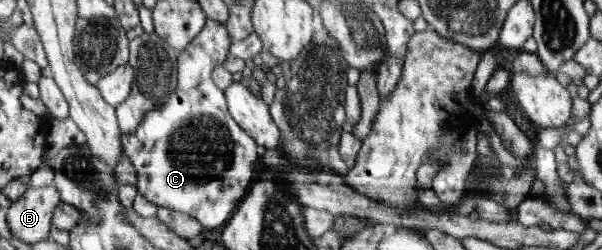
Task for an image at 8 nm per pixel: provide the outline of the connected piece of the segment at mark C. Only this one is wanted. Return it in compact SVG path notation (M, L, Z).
M212 19L207 20L200 35L179 56L177 86L168 100L147 112L134 132L120 134L124 156L131 159L137 171L138 193L156 206L188 214L209 229L223 226L235 214L236 208L255 182L262 153L256 140L249 137L233 120L228 111L227 95L212 79L212 73L224 64L230 54L232 43L229 36L231 34L225 25Z

